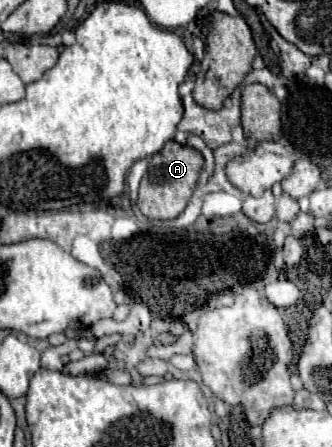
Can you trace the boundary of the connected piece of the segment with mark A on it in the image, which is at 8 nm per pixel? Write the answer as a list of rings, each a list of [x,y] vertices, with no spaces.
[[[174,140],[166,142],[164,148],[156,156],[150,158],[150,166],[146,174],[142,176],[140,194],[138,194],[138,208],[142,210],[142,214],[148,218],[156,218],[156,220],[170,220],[182,214],[182,210],[186,208],[196,188],[202,166],[204,166],[204,158],[198,150],[190,146],[182,146]]]

